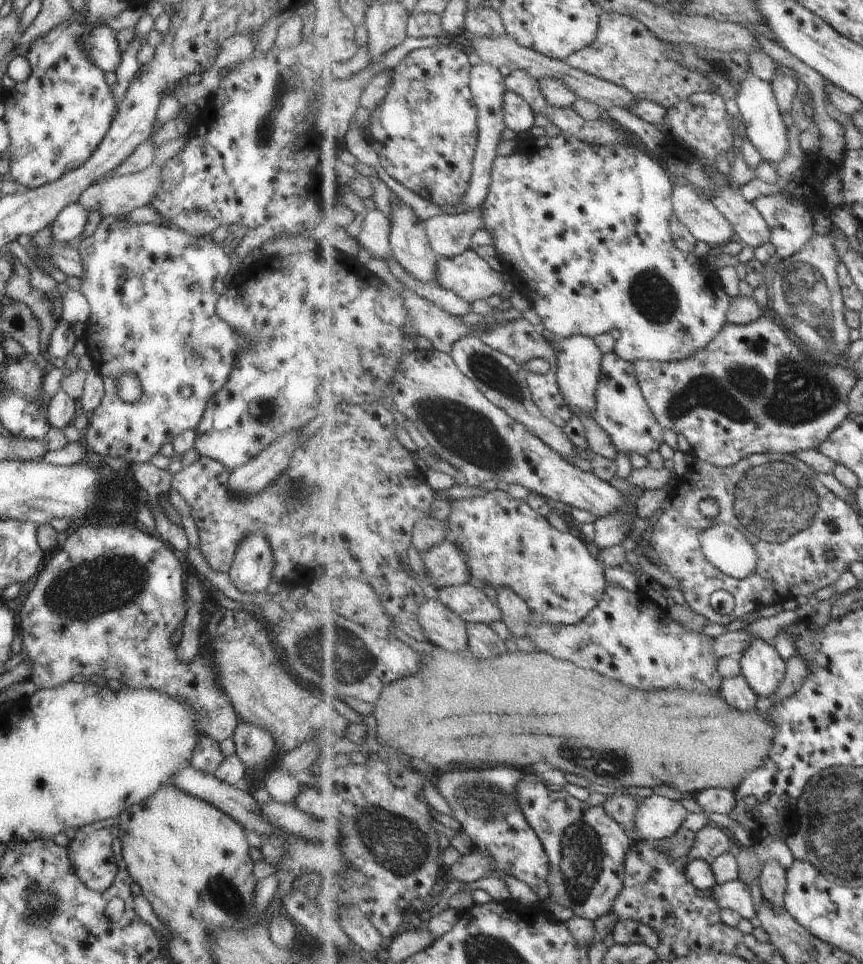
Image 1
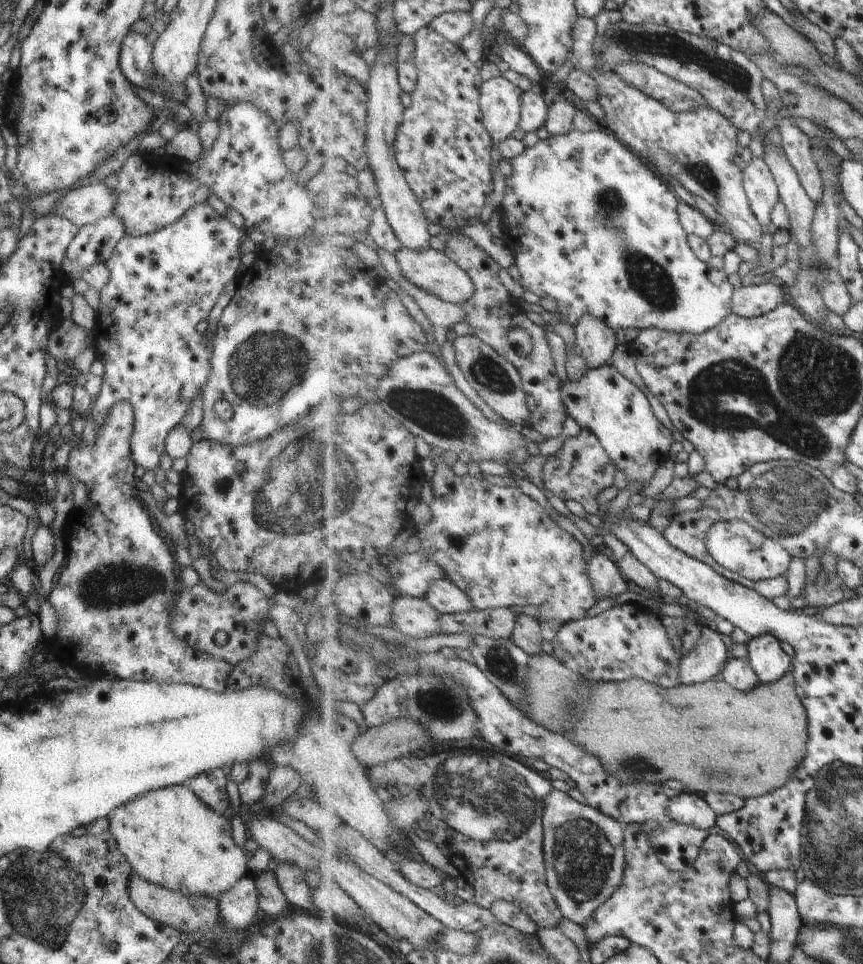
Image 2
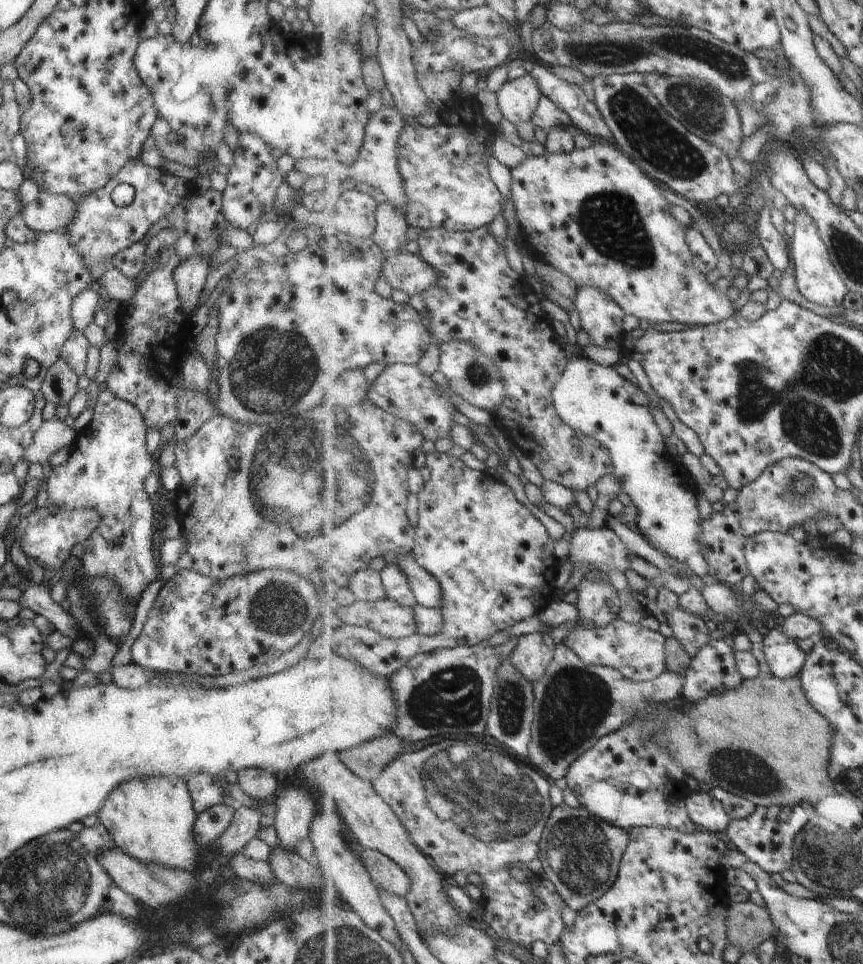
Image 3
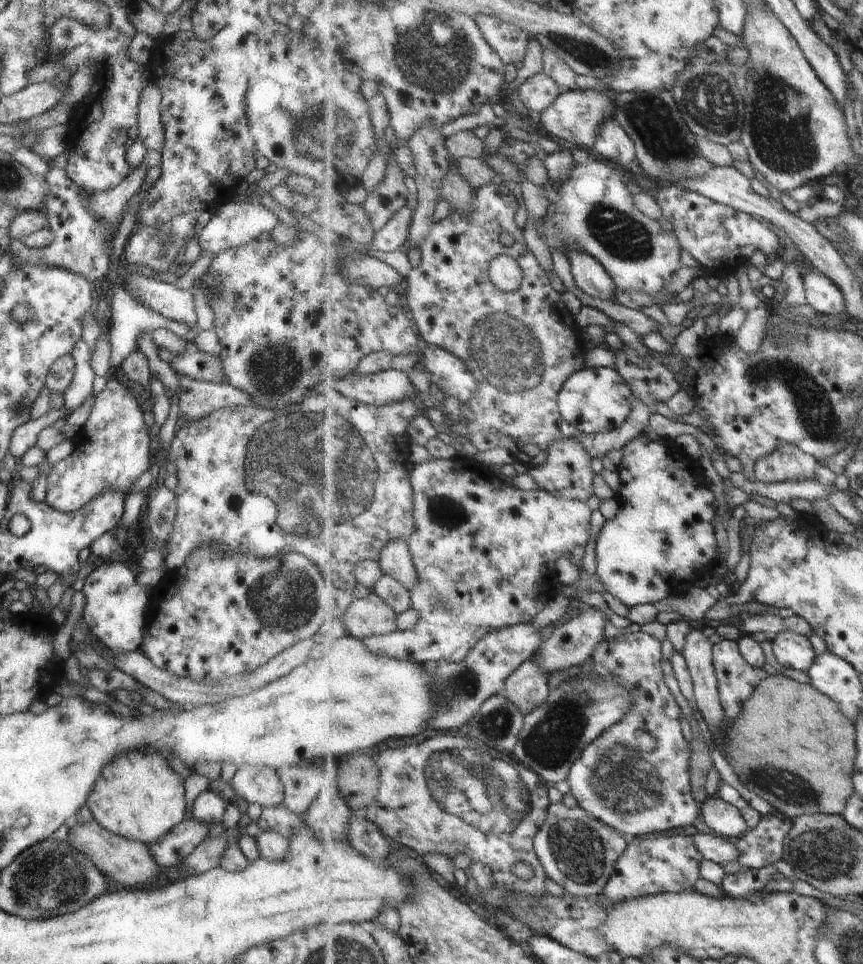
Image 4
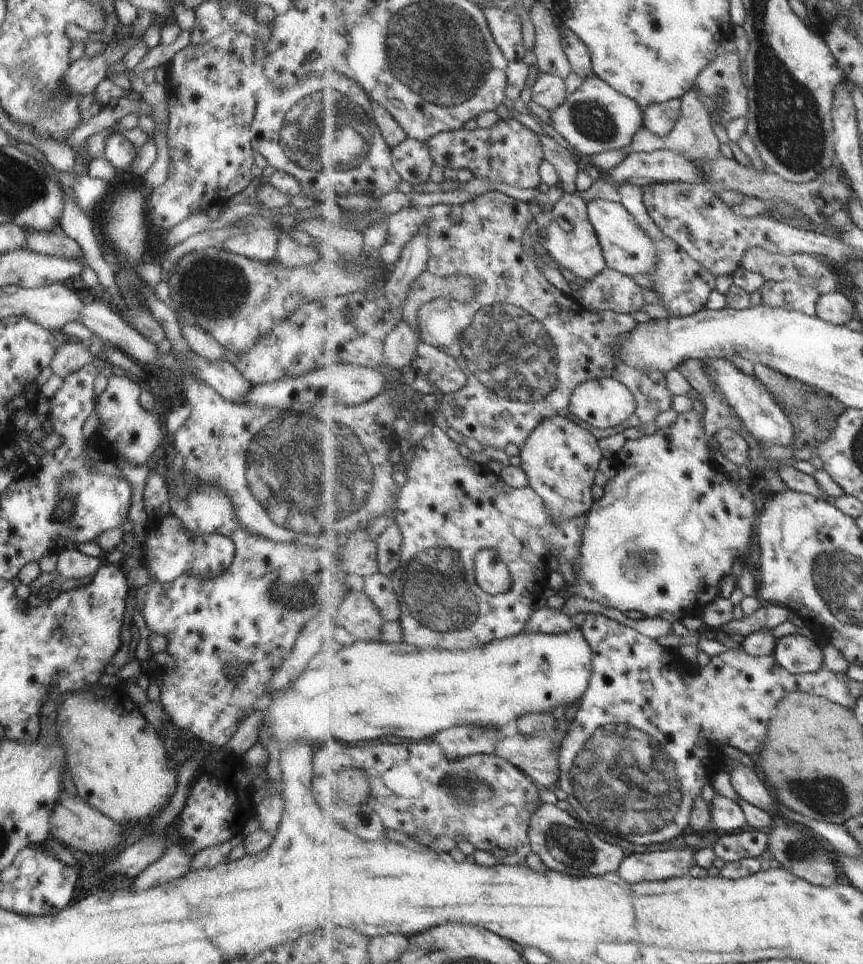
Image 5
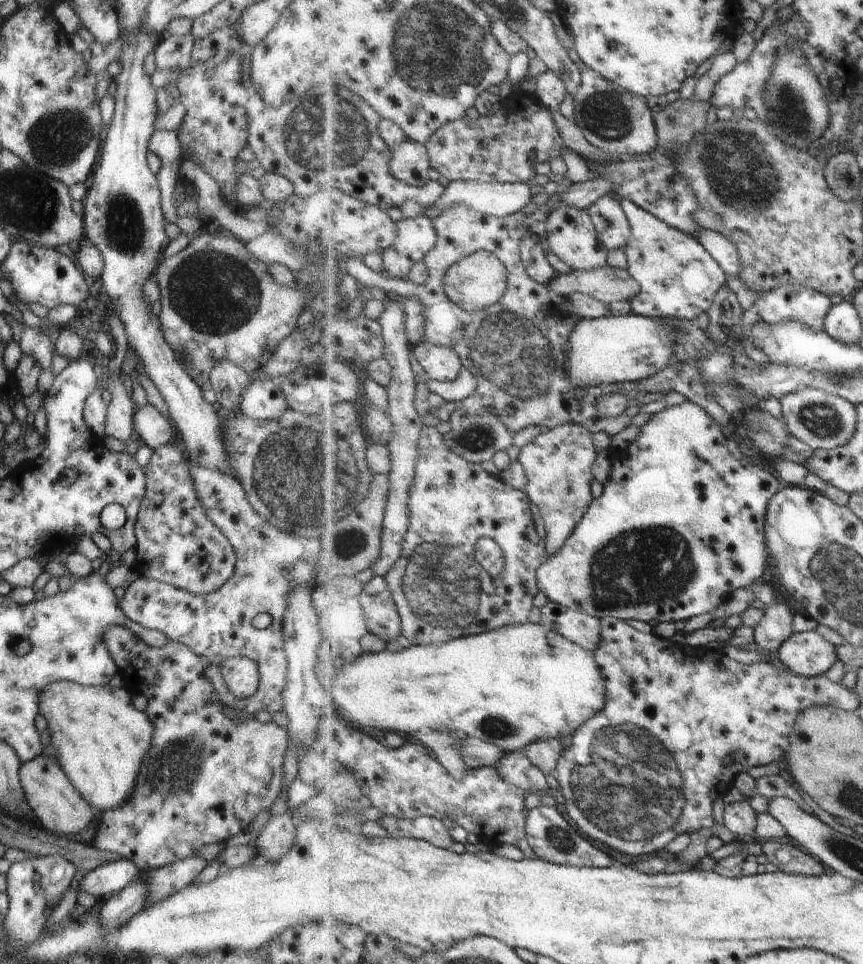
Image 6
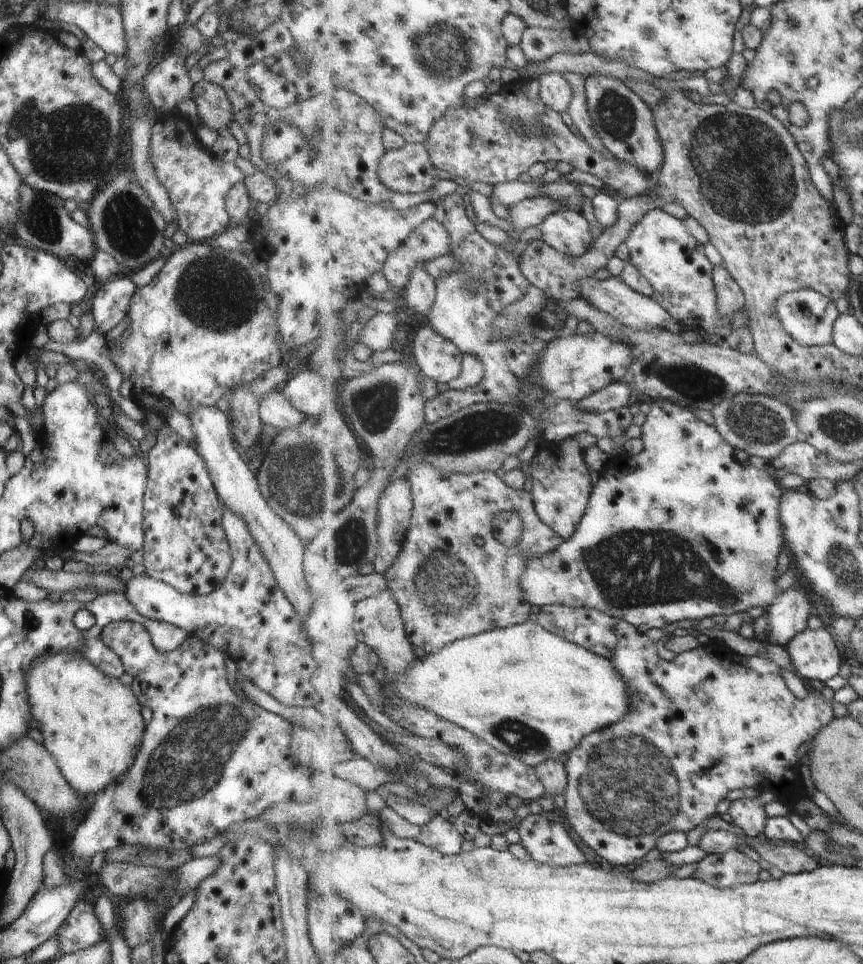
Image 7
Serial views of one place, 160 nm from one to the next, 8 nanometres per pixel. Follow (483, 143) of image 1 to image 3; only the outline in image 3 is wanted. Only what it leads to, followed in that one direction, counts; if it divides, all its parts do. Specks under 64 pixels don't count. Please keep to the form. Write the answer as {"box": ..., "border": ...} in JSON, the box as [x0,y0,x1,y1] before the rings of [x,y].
{"box":[495,73,545,125],"border":[[[531,73],[523,78],[509,79],[495,94],[498,108],[502,116],[513,125],[529,122],[534,117],[545,90]]]}

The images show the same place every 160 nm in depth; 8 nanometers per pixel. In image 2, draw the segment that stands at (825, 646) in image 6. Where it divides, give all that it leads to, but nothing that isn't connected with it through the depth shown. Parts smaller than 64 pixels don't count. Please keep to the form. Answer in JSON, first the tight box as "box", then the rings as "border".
{"box":[748,634,794,683],"border":[[[774,634],[752,637],[748,641],[751,666],[758,672],[761,683],[772,683],[791,672],[794,663],[782,641]]]}

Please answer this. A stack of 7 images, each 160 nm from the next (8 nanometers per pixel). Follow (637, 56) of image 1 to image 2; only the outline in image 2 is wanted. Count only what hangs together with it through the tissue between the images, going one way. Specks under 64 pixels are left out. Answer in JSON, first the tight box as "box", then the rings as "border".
{"box":[609,63,708,113],"border":[[[625,63],[609,68],[647,96],[657,99],[669,110],[684,113],[708,106],[708,102],[700,92],[688,87],[684,82],[660,73],[652,66],[643,63]]]}

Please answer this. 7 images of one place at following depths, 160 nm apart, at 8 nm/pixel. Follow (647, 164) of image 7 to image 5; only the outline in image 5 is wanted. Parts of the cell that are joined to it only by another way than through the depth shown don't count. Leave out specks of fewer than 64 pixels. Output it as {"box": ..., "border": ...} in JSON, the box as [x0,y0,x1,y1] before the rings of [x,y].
{"box":[550,75,644,157],"border":[[[588,75],[571,93],[564,105],[550,112],[551,126],[579,154],[589,157],[603,151],[625,149],[633,144],[635,135],[644,127],[644,110],[632,98],[617,92],[597,75]]]}

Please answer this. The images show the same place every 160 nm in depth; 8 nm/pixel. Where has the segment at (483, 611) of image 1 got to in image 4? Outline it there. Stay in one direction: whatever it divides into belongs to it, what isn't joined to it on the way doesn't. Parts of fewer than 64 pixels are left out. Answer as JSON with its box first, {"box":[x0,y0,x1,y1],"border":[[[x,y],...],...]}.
{"box":[378,540,418,590],"border":[[[400,540],[387,542],[378,561],[384,574],[402,582],[407,590],[417,584],[418,574],[407,542]]]}

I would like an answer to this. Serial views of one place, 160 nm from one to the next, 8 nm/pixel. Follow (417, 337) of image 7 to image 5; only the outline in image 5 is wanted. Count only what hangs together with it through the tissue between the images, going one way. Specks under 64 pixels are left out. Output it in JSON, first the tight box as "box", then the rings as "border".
{"box":[413,341,467,395],"border":[[[425,341],[419,342],[416,348],[413,370],[434,384],[440,390],[440,395],[457,392],[467,382],[466,374],[458,360]]]}

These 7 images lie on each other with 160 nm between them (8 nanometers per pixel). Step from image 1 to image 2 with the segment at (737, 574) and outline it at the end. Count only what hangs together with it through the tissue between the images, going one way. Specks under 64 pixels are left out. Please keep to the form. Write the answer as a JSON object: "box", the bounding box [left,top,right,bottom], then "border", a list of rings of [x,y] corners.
{"box":[706,521,793,581],"border":[[[721,521],[714,524],[707,535],[706,545],[721,566],[752,581],[785,576],[793,560],[792,554],[779,541],[745,521]]]}

